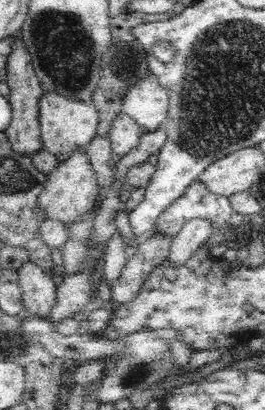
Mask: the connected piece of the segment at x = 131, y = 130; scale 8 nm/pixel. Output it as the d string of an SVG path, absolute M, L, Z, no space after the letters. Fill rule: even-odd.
M123 111L113 120L108 134L113 155L117 154L119 157L127 155L141 137L139 124Z

